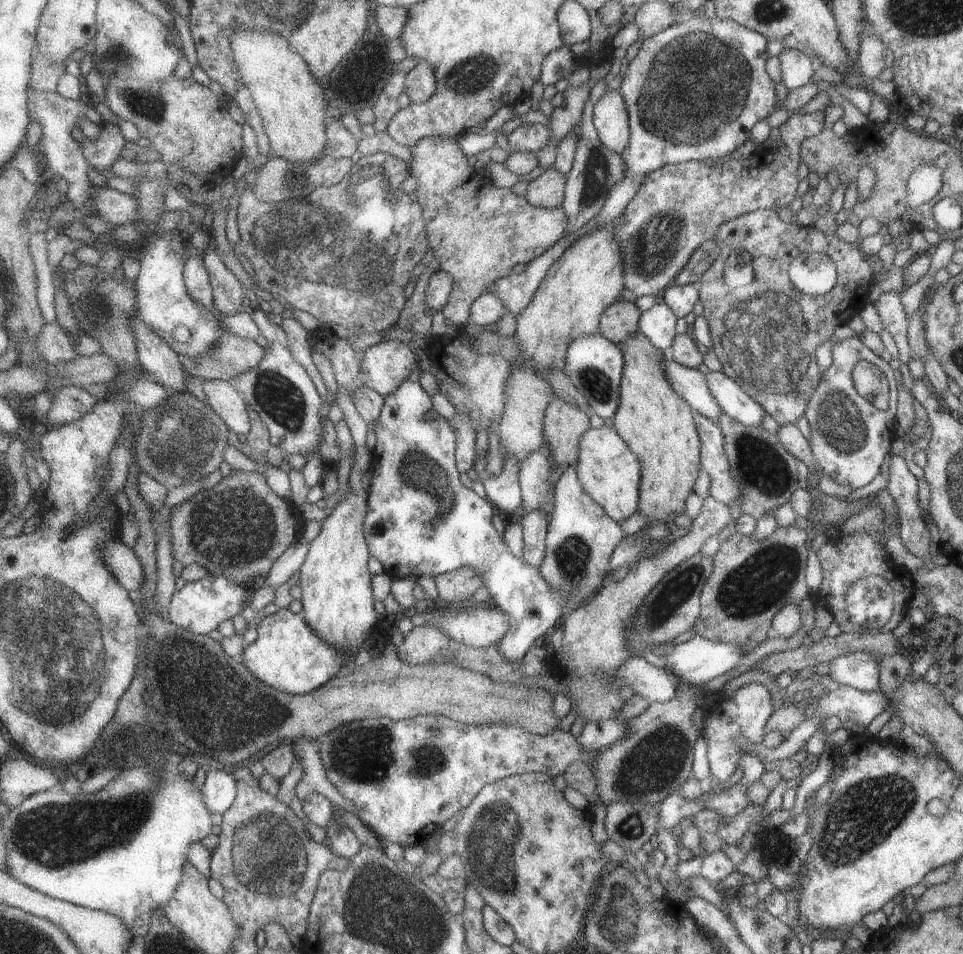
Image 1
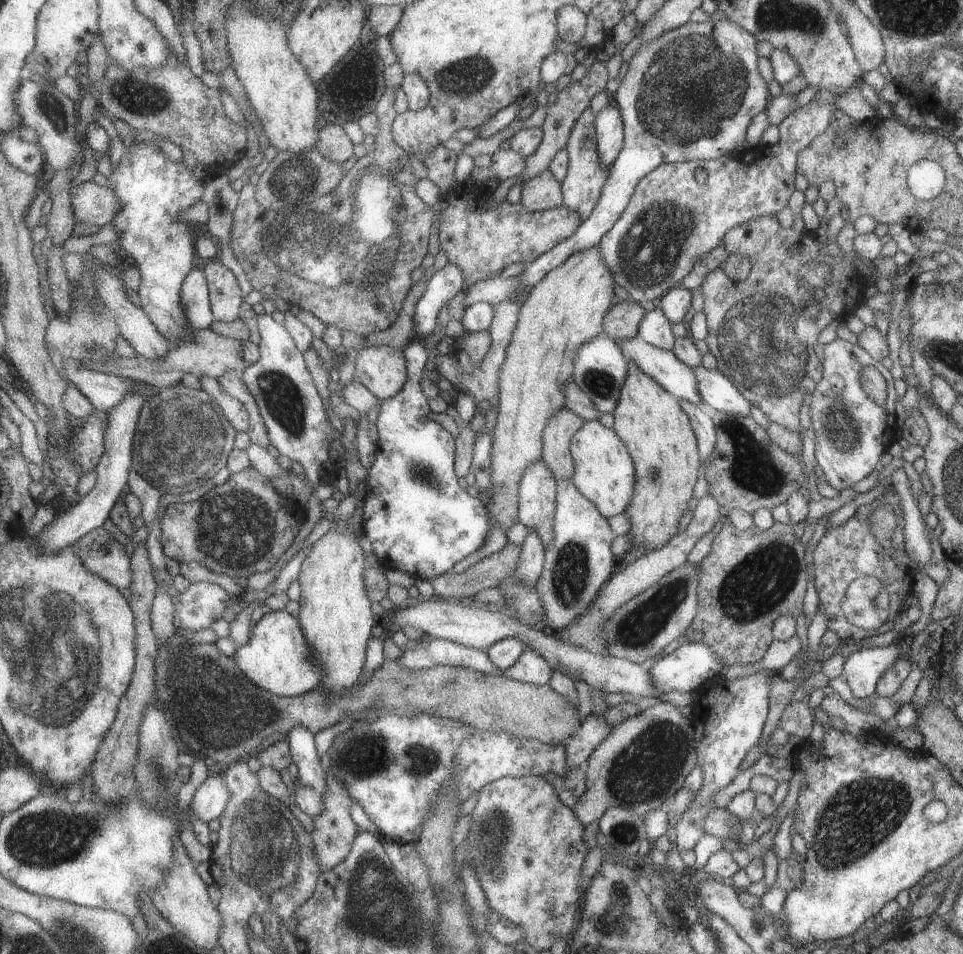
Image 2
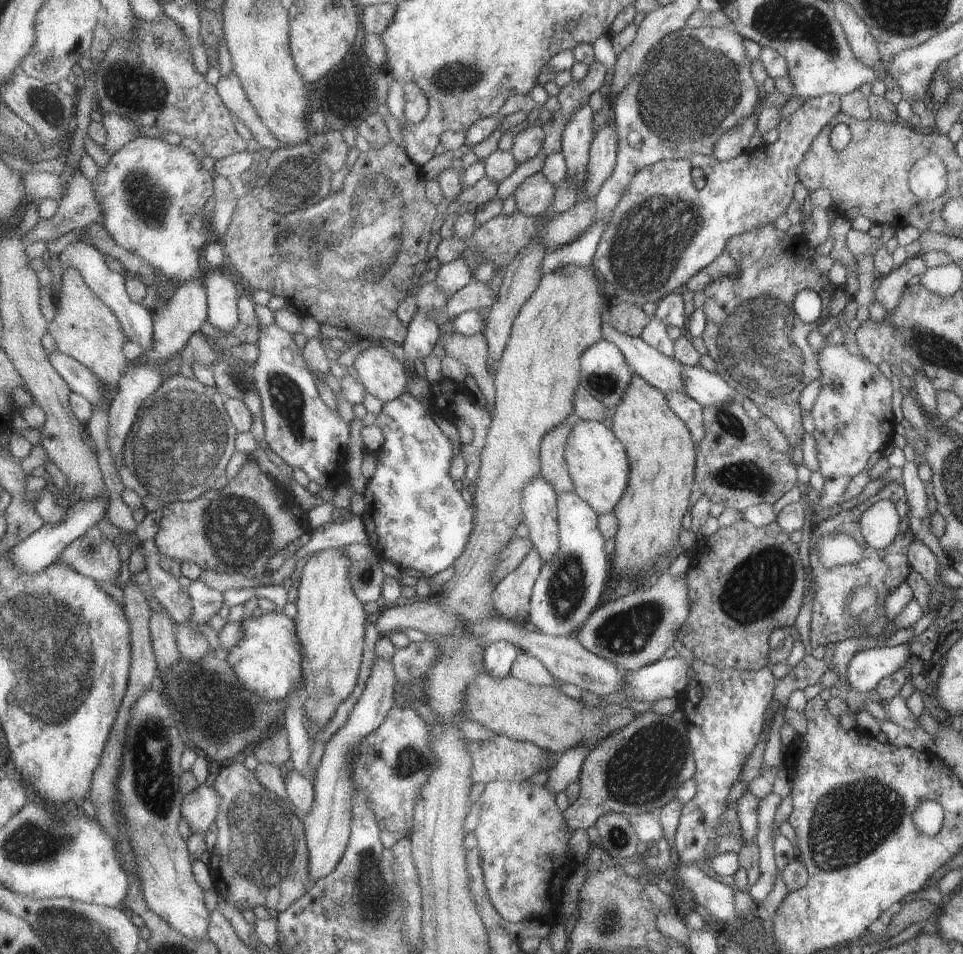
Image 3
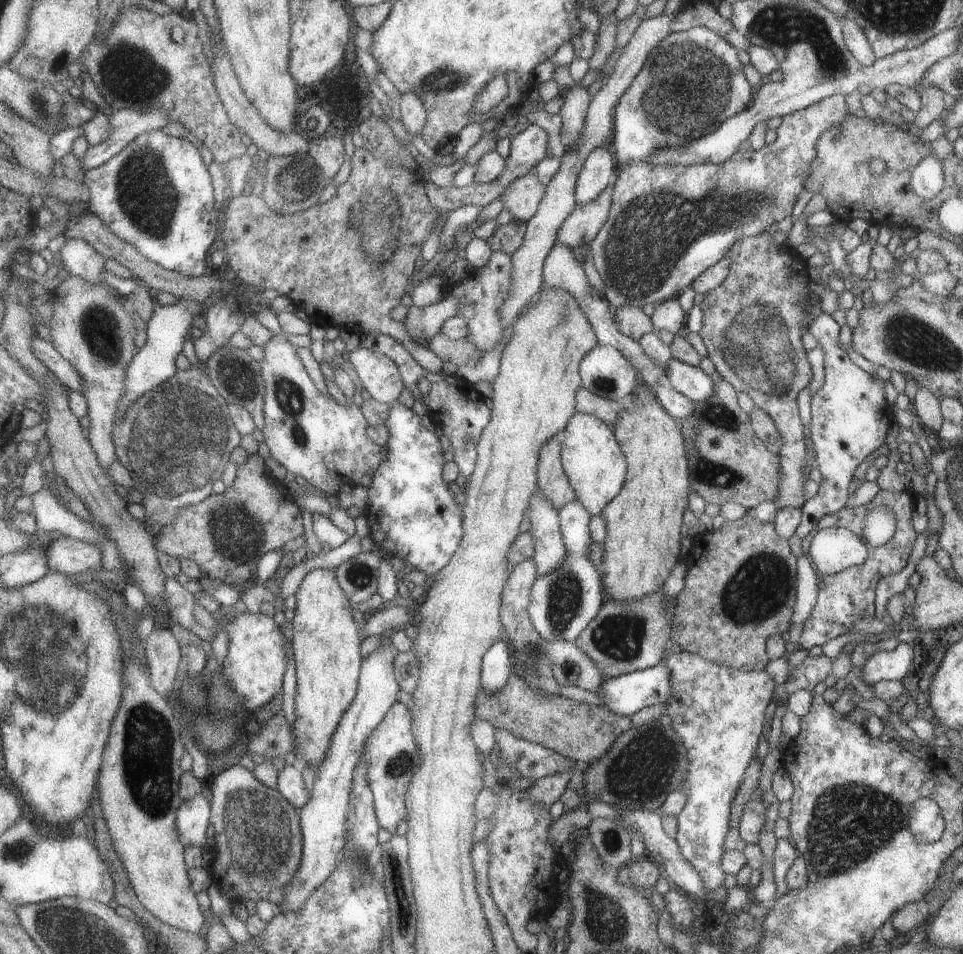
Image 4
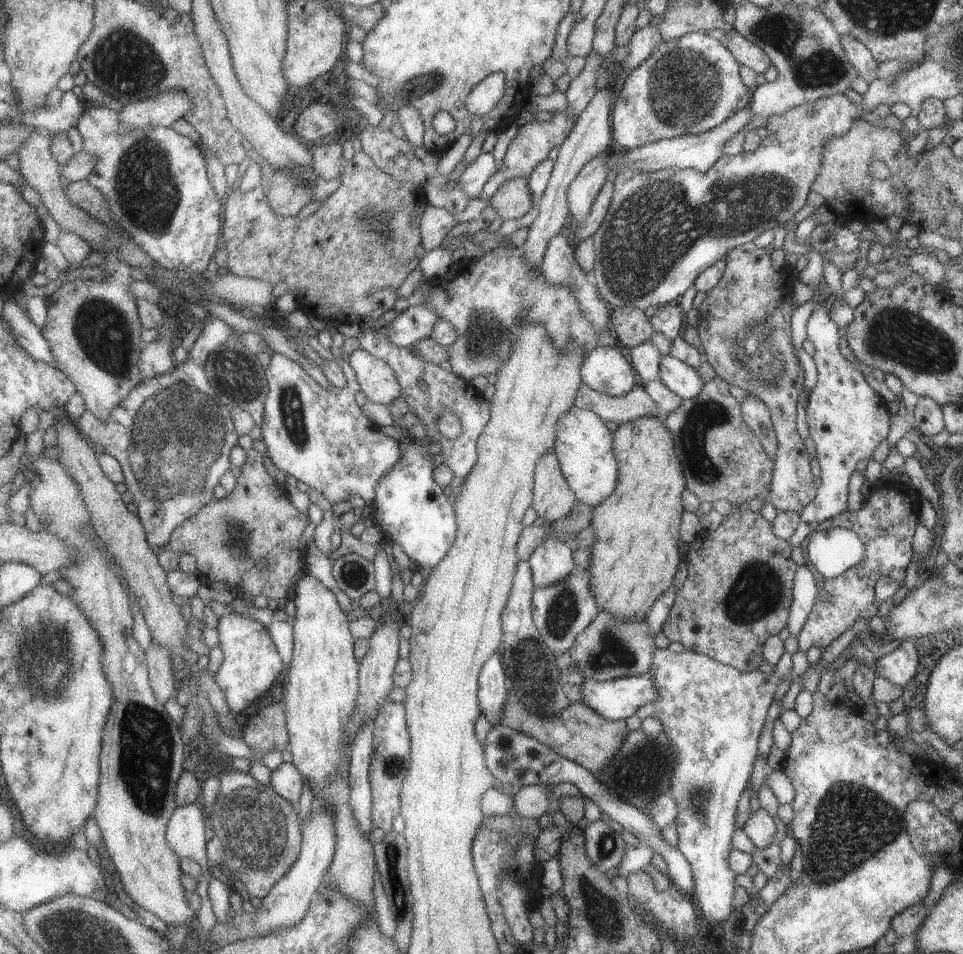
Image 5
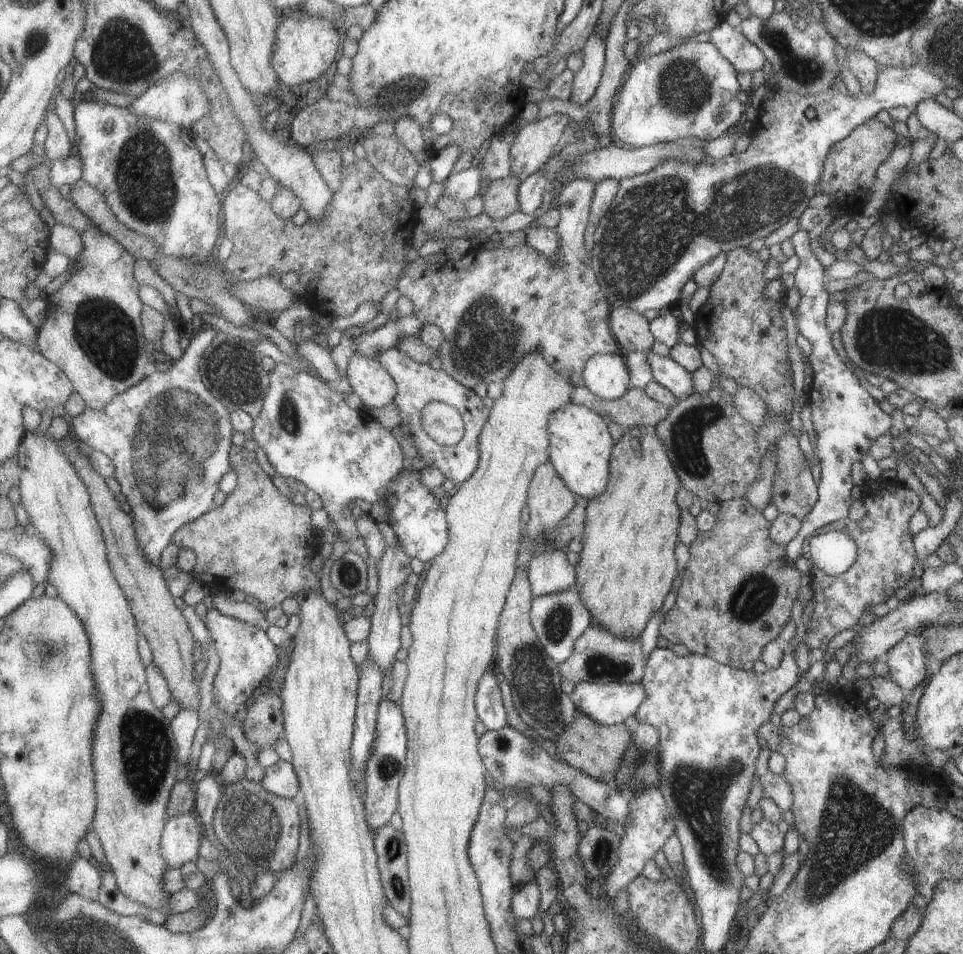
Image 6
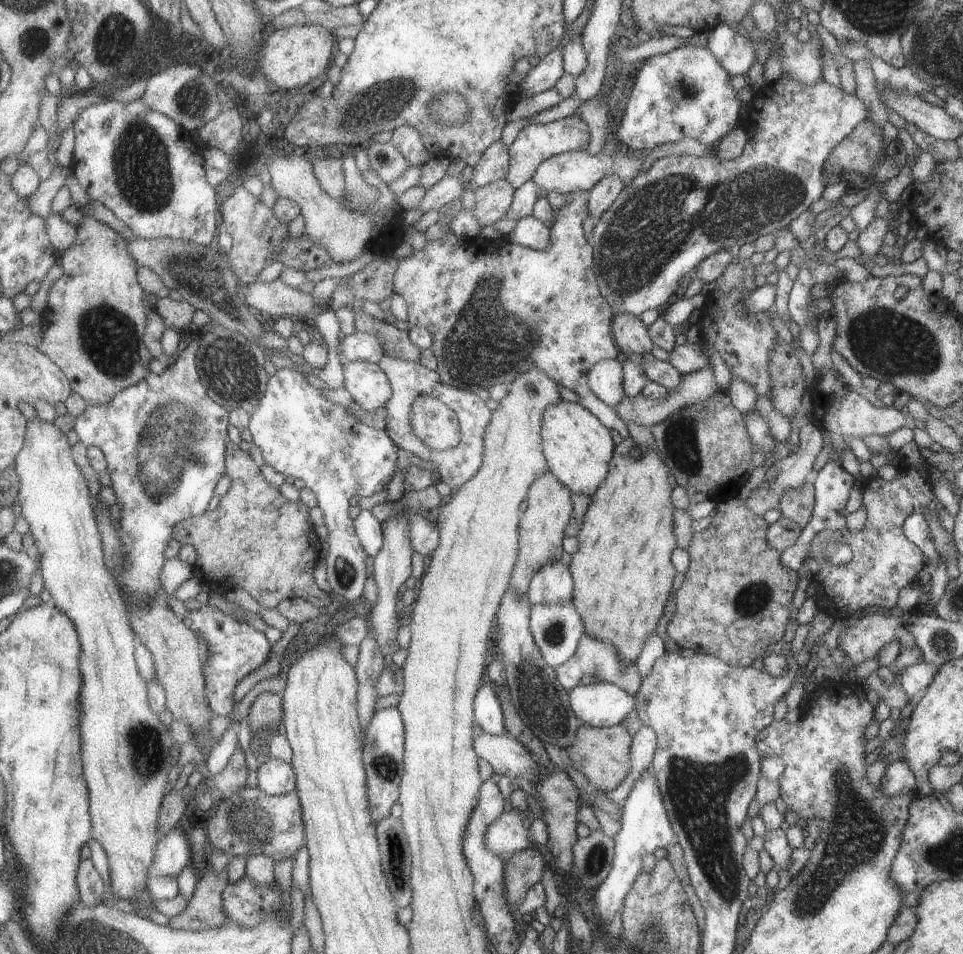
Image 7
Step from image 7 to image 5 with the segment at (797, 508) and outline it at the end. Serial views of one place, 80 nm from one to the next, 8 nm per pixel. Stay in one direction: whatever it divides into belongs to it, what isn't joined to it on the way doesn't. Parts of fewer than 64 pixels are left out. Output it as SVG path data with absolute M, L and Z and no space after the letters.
M753 242L731 248L725 257L723 276L698 308L699 324L694 329L714 374L755 396L768 409L777 452L766 501L777 511L800 514L813 500L816 488L796 422L796 402L804 381L803 367L791 342L790 317L797 306L792 301L793 279L788 264L774 269L769 254L767 248L759 248Z

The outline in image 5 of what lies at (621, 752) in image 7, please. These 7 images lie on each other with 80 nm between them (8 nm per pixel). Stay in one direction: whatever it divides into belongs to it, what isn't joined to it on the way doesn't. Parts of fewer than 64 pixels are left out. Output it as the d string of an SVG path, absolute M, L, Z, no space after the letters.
M511 688L507 692L505 704L503 704L500 724L533 737L548 746L561 758L576 762L596 777L601 776L602 770L614 758L614 754L618 751L628 733L624 720L605 720L600 714L593 712L583 703L569 702L557 717L537 717L531 713L526 713L521 704L523 702L517 698L515 690Z

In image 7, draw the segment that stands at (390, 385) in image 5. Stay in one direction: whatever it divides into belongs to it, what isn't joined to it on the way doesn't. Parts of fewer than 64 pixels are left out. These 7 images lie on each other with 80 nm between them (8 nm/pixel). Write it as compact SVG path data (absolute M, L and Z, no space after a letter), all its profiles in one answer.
M354 360L342 364L343 387L363 410L381 408L389 398L389 381L376 363Z

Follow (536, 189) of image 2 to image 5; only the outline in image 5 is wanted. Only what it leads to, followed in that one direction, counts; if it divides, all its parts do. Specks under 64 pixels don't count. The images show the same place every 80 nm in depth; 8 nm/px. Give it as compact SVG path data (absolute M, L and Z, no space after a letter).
M527 177L505 180L497 192L489 198L488 204L504 220L519 219L536 205L533 194L527 190Z

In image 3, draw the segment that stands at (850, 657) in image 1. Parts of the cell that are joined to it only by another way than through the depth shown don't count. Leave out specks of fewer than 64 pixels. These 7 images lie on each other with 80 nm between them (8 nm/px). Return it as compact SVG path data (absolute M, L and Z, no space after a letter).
M906 643L857 651L847 666L846 682L853 692L866 696L885 676L904 668L907 658L909 648Z

